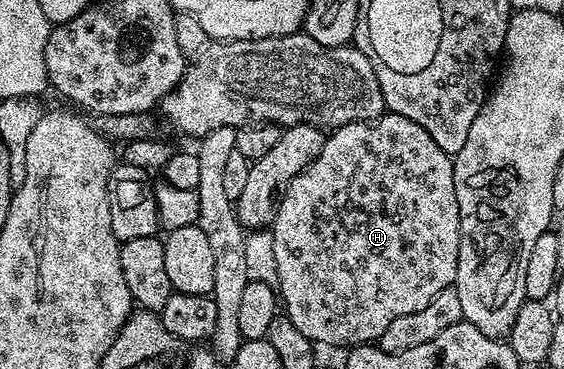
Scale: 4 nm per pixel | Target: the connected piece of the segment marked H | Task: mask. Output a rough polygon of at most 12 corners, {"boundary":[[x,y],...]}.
{"boundary":[[384,112],[269,229],[285,316],[374,343],[455,285],[452,155]]}

